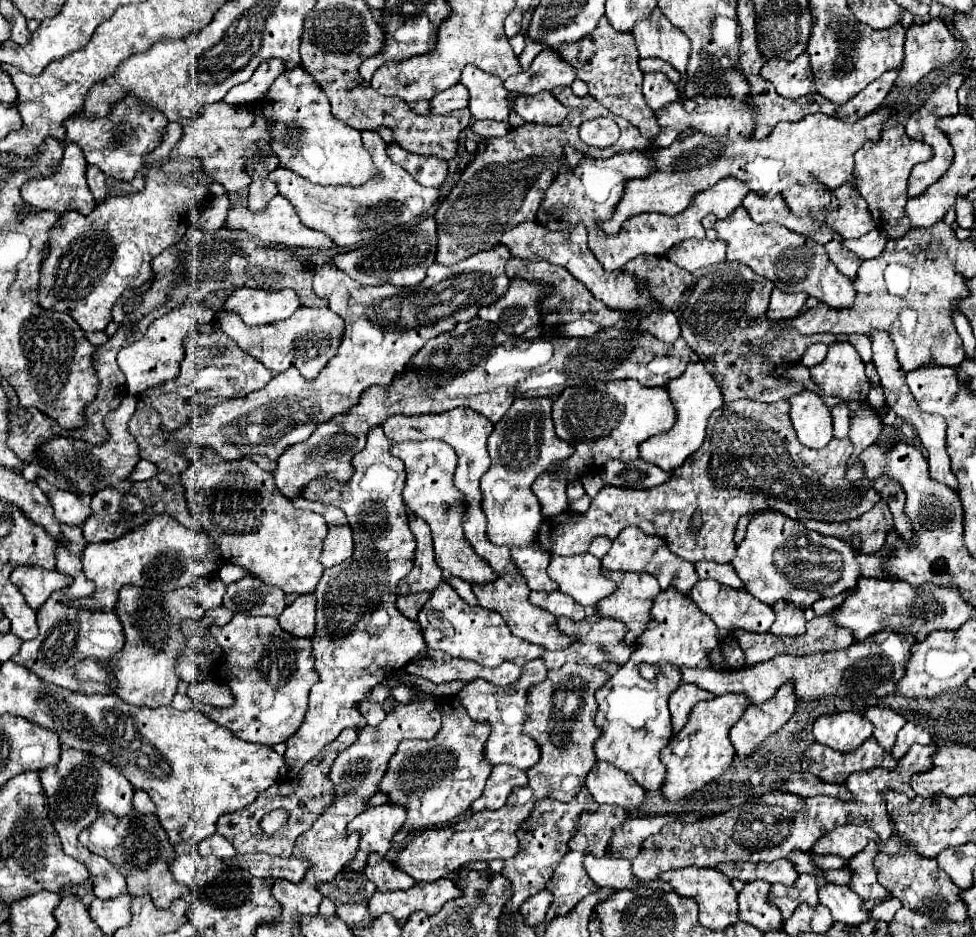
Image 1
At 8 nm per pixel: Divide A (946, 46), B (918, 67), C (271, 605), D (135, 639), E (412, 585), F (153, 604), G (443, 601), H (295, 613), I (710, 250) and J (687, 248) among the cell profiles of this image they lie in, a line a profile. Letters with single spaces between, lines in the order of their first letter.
A B
C
D F
E
G
H
I J

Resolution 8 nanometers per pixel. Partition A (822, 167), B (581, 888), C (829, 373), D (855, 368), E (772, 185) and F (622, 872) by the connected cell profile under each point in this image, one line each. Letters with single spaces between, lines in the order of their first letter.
A E
B
C D
F

